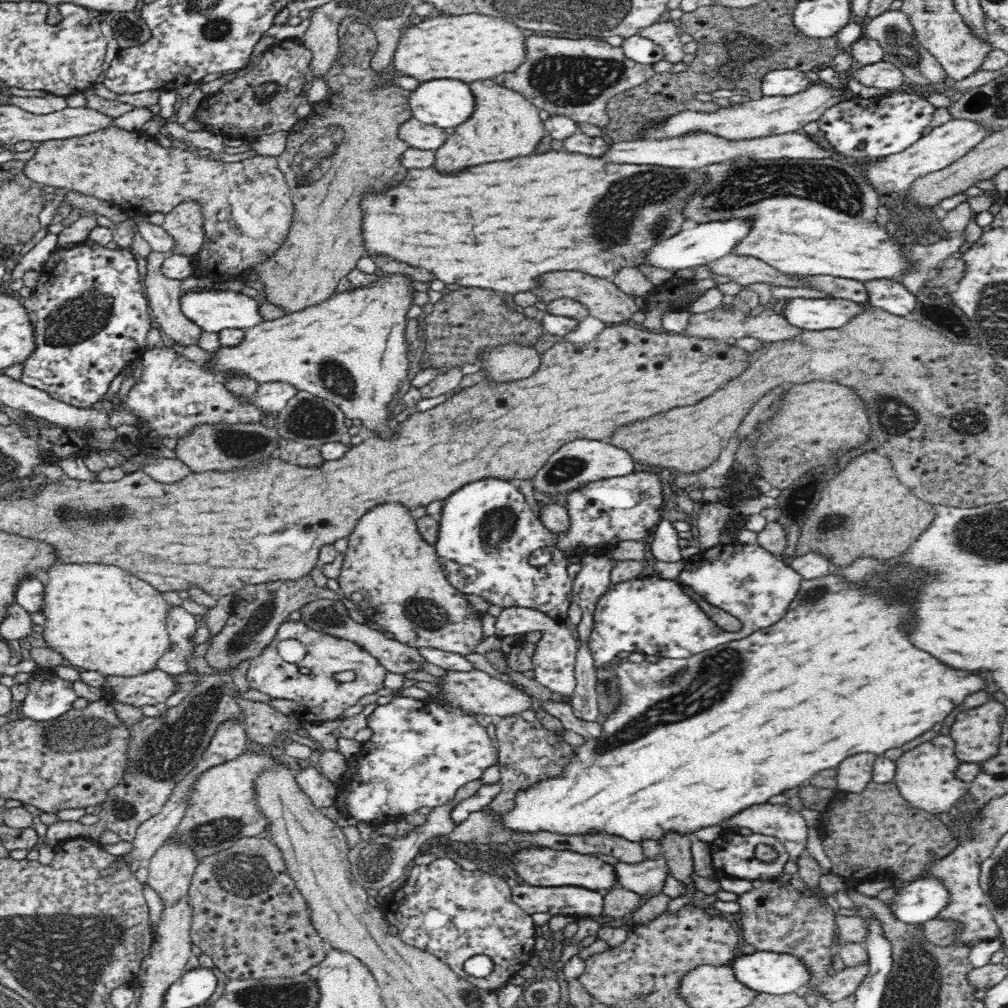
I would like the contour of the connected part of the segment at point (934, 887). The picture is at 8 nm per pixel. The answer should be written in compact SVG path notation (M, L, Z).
M921 876L908 886L897 889L890 909L906 923L925 923L935 919L950 904L950 890L943 878Z

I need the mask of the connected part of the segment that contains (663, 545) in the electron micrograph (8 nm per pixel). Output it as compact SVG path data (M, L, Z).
M660 520L654 526L654 531L647 542L649 556L660 562L678 562L683 560L678 546L678 532L673 527L672 520Z

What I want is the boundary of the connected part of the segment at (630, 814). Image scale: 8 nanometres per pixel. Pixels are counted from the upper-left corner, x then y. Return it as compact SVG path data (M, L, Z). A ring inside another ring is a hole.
M900 560L894 566L888 566L884 572L878 574L882 584L888 586L896 596L888 600L882 592L882 586L872 586L870 582L856 584L850 581L842 573L828 573L816 578L803 579L798 594L792 600L786 616L778 620L774 626L766 630L758 630L742 640L728 642L722 646L716 646L712 650L694 654L690 658L660 658L658 662L650 663L647 661L630 662L623 660L617 663L614 668L617 675L622 680L622 687L626 693L622 694L622 706L614 710L608 718L600 718L600 723L604 725L604 734L598 741L590 740L578 747L578 758L566 768L564 776L550 778L540 782L536 788L520 792L516 796L516 809L505 816L505 822L513 830L548 830L555 833L598 833L609 832L613 836L626 838L631 842L640 842L644 838L659 841L666 832L675 830L681 834L691 834L708 826L722 825L726 819L732 818L742 810L758 803L766 803L768 799L776 794L780 794L790 786L805 784L804 780L812 778L820 770L836 768L844 758L868 752L868 754L884 754L890 748L900 748L906 742L922 736L924 732L932 730L936 724L944 722L950 712L960 706L970 694L982 692L988 684L984 676L972 674L968 670L958 670L952 666L946 666L932 654L924 652L922 648L916 648L910 640L910 628L914 630L918 626L918 610L914 608L914 598L908 598L908 594L918 594L920 584L924 576L930 576L924 568L908 566L904 560Z

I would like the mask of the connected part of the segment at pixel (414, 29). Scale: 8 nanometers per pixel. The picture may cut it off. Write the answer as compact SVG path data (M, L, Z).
M485 14L439 15L416 20L401 33L394 52L396 70L421 83L450 78L465 83L490 80L518 70L528 60L526 34L516 23Z

